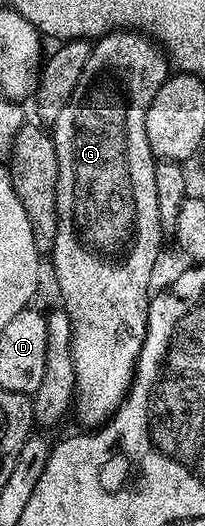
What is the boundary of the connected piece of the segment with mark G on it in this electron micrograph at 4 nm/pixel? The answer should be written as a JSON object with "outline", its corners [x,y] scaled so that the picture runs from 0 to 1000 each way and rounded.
{"outline":[[[571,55],[483,68],[449,82],[449,99],[380,146],[380,162],[361,162],[351,181],[322,200],[302,200],[302,215],[249,236],[244,255],[263,268],[263,283],[283,298],[283,352],[273,354],[273,449],[254,460],[254,515],[273,521],[273,546],[293,551],[302,587],[341,603],[351,620],[351,694],[371,711],[361,734],[361,781],[410,804],[488,808],[541,791],[620,753],[644,730],[644,715],[663,703],[663,684],[683,679],[683,662],[702,656],[702,624],[712,620],[712,563],[722,529],[761,508],[761,490],[780,485],[780,424],[790,413],[771,405],[771,367],[751,359],[751,321],[766,300],[741,293],[732,268],[712,260],[712,215],[722,194],[761,171],[820,152],[829,114],[776,82],[717,65],[659,55]]]}

